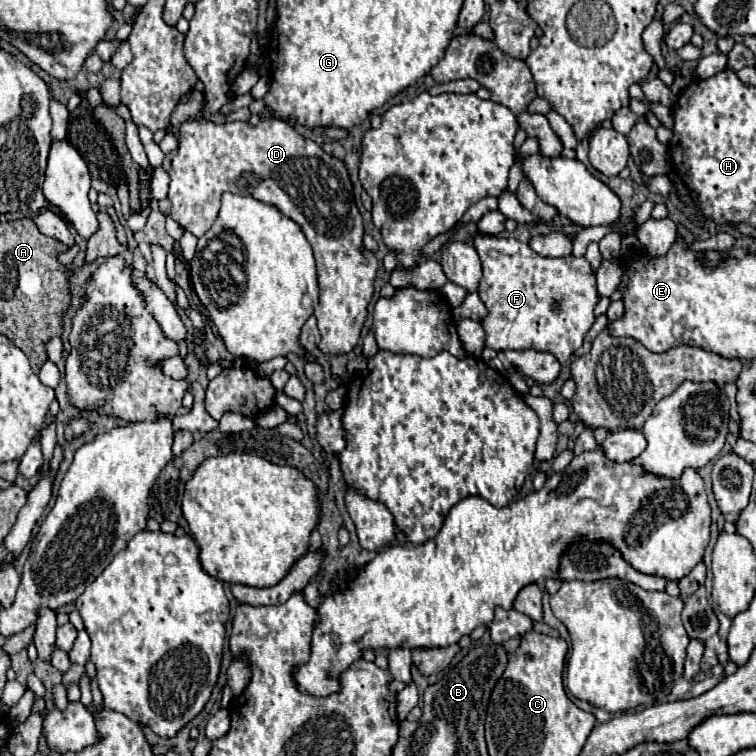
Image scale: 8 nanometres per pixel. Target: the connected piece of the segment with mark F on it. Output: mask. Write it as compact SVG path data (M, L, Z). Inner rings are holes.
M474 235L474 247L482 261L482 281L478 287L478 295L488 309L486 319L482 319L482 327L486 333L484 345L494 351L544 351L552 353L560 363L568 361L572 353L582 345L584 335L594 323L594 307L598 303L596 293L596 277L590 273L590 263L584 257L540 257L536 255L528 243L520 243L518 239L506 239L498 235Z

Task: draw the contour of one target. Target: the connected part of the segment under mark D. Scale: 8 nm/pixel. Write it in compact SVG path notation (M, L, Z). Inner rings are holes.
M196 115L186 119L180 127L172 127L168 123L166 131L178 137L178 151L168 171L170 173L168 199L172 203L170 217L192 235L202 237L212 227L218 215L220 195L224 191L238 195L252 195L258 201L278 207L280 213L284 213L302 227L316 257L320 305L314 309L314 317L318 319L318 329L322 335L318 349L326 355L350 353L358 345L368 313L366 307L374 295L374 279L380 263L374 257L374 253L366 251L362 245L364 225L362 225L362 215L352 197L352 183L346 165L340 159L324 153L320 145L316 145L312 139L302 137L290 123L278 117L264 117L258 121L258 125L250 125L242 121L214 125L202 115Z

